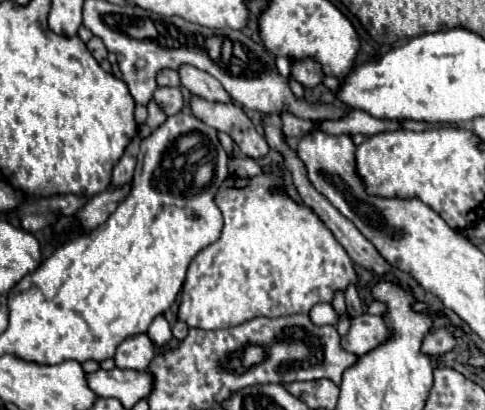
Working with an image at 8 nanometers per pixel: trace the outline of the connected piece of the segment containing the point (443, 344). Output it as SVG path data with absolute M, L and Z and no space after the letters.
M443 328L433 332L433 334L429 334L429 336L425 336L423 344L421 344L421 352L425 356L429 356L431 360L443 356L445 352L449 352L453 348L455 348L455 338L449 332L445 332Z

